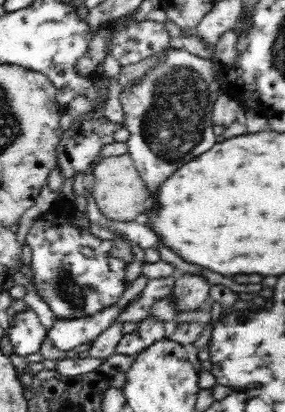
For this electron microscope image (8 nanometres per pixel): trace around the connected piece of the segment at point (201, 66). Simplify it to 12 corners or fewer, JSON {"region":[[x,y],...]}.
{"region":[[168,47],[120,93],[150,195],[215,144],[217,61]]}

